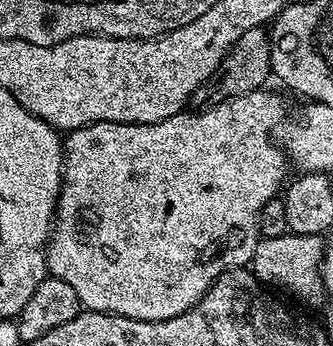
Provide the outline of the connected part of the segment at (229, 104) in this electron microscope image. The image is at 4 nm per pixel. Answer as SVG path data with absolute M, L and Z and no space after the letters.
M260 90L229 98L212 108L184 110L173 118L165 118L156 124L118 124L102 120L66 133L62 141L63 185L59 187L59 199L55 201L55 218L47 242L48 273L61 278L61 282L69 282L69 286L77 290L77 298L84 309L106 312L113 316L128 316L134 320L168 320L192 308L215 285L215 279L228 272L230 268L250 265L257 243L255 222L261 206L276 199L285 184L284 149L280 145L278 148L270 140L271 131L279 123L284 123L283 100L267 91Z

